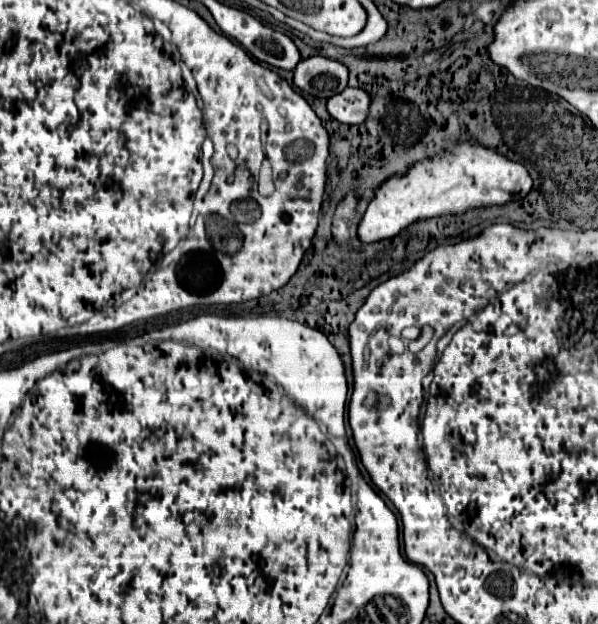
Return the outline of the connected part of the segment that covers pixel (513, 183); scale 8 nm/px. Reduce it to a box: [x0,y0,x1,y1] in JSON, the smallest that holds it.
[359,143,531,243]

